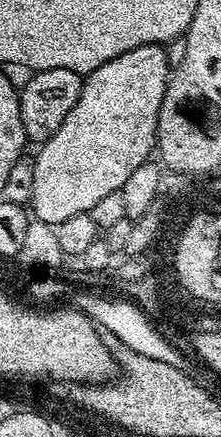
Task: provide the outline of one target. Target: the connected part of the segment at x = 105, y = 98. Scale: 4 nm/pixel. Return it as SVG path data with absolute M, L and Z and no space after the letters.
M145 43L136 49L128 49L128 53L120 53L120 57L116 57L112 61L100 65L100 69L90 72L89 75L83 78L82 92L76 101L76 105L72 105L72 113L68 113L68 117L64 117L64 125L60 125L60 129L56 129L56 133L52 133L52 137L48 137L46 142L37 148L38 155L35 154L33 156L36 178L35 184L32 185L32 197L30 198L29 206L32 208L32 215L35 220L56 225L60 221L68 221L68 217L76 217L77 215L89 213L92 209L92 205L96 205L96 201L101 201L108 193L121 191L124 181L128 181L129 175L131 175L139 165L144 165L148 162L156 151L158 114L160 113L160 105L164 101L166 80L169 79L170 73L171 68L168 67L168 57L166 56L165 46L156 43Z

